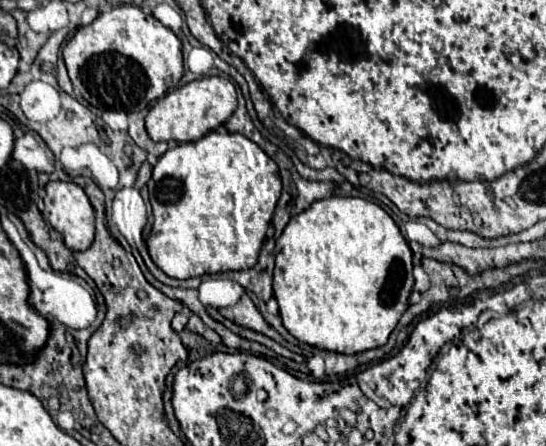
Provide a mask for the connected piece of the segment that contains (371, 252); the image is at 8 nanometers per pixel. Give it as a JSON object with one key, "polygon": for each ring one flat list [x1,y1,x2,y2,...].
{"polygon":[[331,196,331,198,325,198,325,200,319,200,315,202,309,210,293,216,289,220,289,224,285,226,281,238,277,240,277,246,275,246,275,278,273,278,273,292,275,292,275,300,279,302,279,316,283,320,283,326,299,340,299,342,305,342,309,346,317,346,317,348,323,348,323,350,331,350,331,352,337,352,337,354,359,354,359,352,365,352,365,350,373,350,373,348,379,348,383,346,387,340,389,340,389,334,393,332,393,328,397,326,399,318,403,316,403,312,407,310,409,306,409,294,413,290,413,252,409,248,409,244,405,242,403,234,399,232,397,224,393,222,393,218,383,210,379,208,377,204,373,202,367,202,363,198,353,198,353,196]]}

